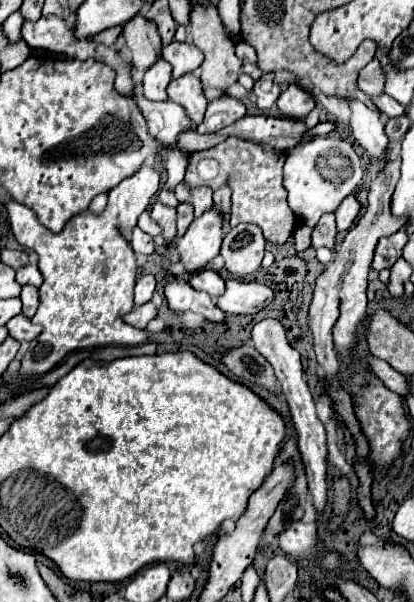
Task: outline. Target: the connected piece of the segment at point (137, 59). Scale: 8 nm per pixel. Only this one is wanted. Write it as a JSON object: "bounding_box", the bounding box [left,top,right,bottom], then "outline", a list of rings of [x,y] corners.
{"bounding_box":[123,16,161,72],"outline":[[[135,16],[133,22],[129,22],[125,28],[123,28],[123,38],[127,40],[127,50],[131,54],[131,66],[137,70],[137,72],[145,72],[149,70],[161,56],[161,38],[159,38],[159,32],[157,32],[157,26],[155,22],[151,20],[145,20],[143,16]]]}

